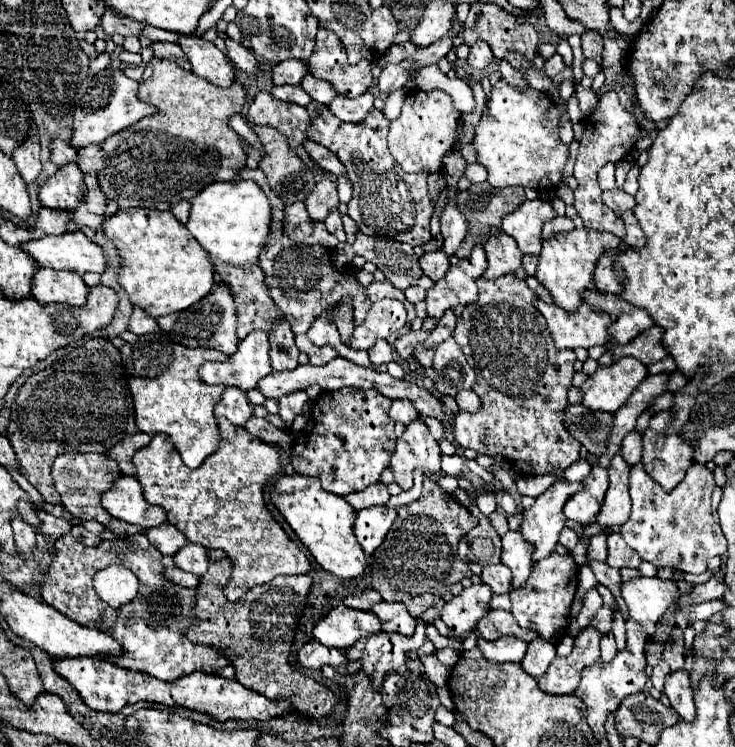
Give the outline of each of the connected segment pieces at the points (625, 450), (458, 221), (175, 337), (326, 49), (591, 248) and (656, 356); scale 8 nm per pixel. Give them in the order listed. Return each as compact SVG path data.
M631 432L621 446L621 456L623 460L627 460L629 466L639 464L641 460L641 452L643 452L643 444L641 444L641 434L639 432Z
M449 192L447 204L441 216L441 234L443 234L443 252L453 256L455 250L461 246L463 238L467 236L467 222L455 204L457 192Z
M217 286L209 296L193 304L191 308L185 308L177 314L167 314L157 320L159 328L171 336L173 342L187 346L187 348L215 348L227 356L231 356L237 350L237 318L233 312L233 296L223 286Z
M319 28L315 38L315 50L309 58L311 74L333 84L337 94L345 98L357 98L371 86L369 62L349 64L345 60L345 48L337 40L337 34Z
M575 228L571 232L559 232L553 234L551 238L543 240L541 244L541 254L539 254L539 266L537 266L537 274L535 278L549 290L553 302L567 310L567 312L575 312L577 306L581 306L581 298L579 294L583 290L589 288L591 280L593 280L593 270L595 270L595 262L597 258L609 248L607 244L603 244L601 234L597 230L587 230L587 228Z
M653 326L645 332L641 332L637 338L633 338L629 344L609 348L613 352L613 362L617 362L625 356L633 356L633 358L641 360L641 364L645 364L645 366L663 360L667 356L667 352L661 344L661 336L663 336L661 328Z

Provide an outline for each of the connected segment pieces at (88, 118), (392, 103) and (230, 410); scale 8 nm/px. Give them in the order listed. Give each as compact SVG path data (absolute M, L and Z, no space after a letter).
M101 70L95 76L89 76L77 88L77 108L73 112L73 136L69 140L71 146L83 148L89 144L99 144L105 138L121 132L123 128L139 122L145 116L155 112L153 106L137 100L139 82L127 78L121 70Z
M399 88L399 90L393 90L391 94L387 94L387 98L385 98L385 106L383 106L383 114L385 114L389 120L399 118L405 96L407 96L407 90L405 90L405 88Z
M225 388L221 400L213 408L213 414L225 416L233 426L243 426L253 416L251 410L253 406L247 402L245 392L239 388Z

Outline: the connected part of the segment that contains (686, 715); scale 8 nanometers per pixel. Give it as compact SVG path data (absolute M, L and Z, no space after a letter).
M679 670L667 676L665 680L665 694L671 702L671 708L679 714L681 720L695 720L695 702L693 702L693 690L689 684L689 674Z

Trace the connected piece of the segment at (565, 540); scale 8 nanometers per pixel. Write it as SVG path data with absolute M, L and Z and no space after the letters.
M563 528L561 538L559 538L559 544L563 544L567 550L573 550L573 548L577 546L577 542L579 542L577 534L575 534L571 528Z

